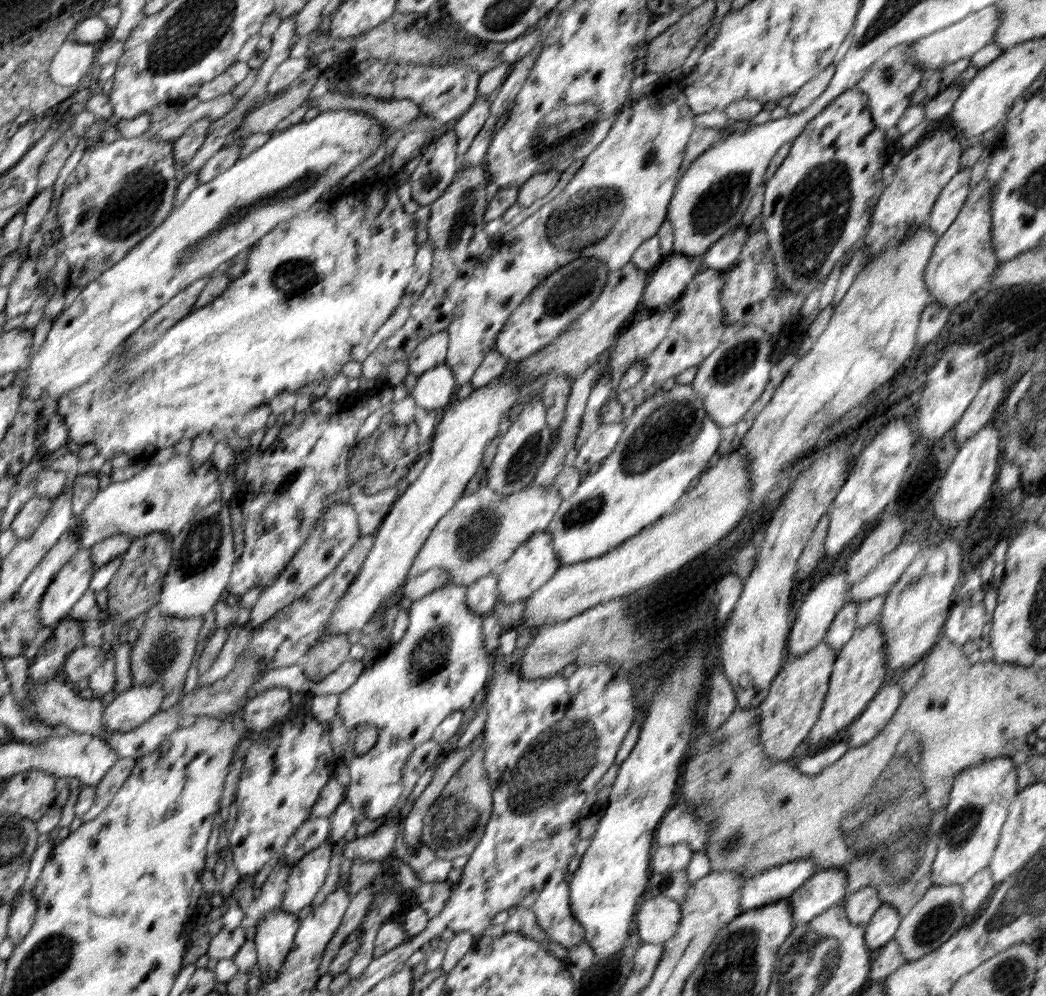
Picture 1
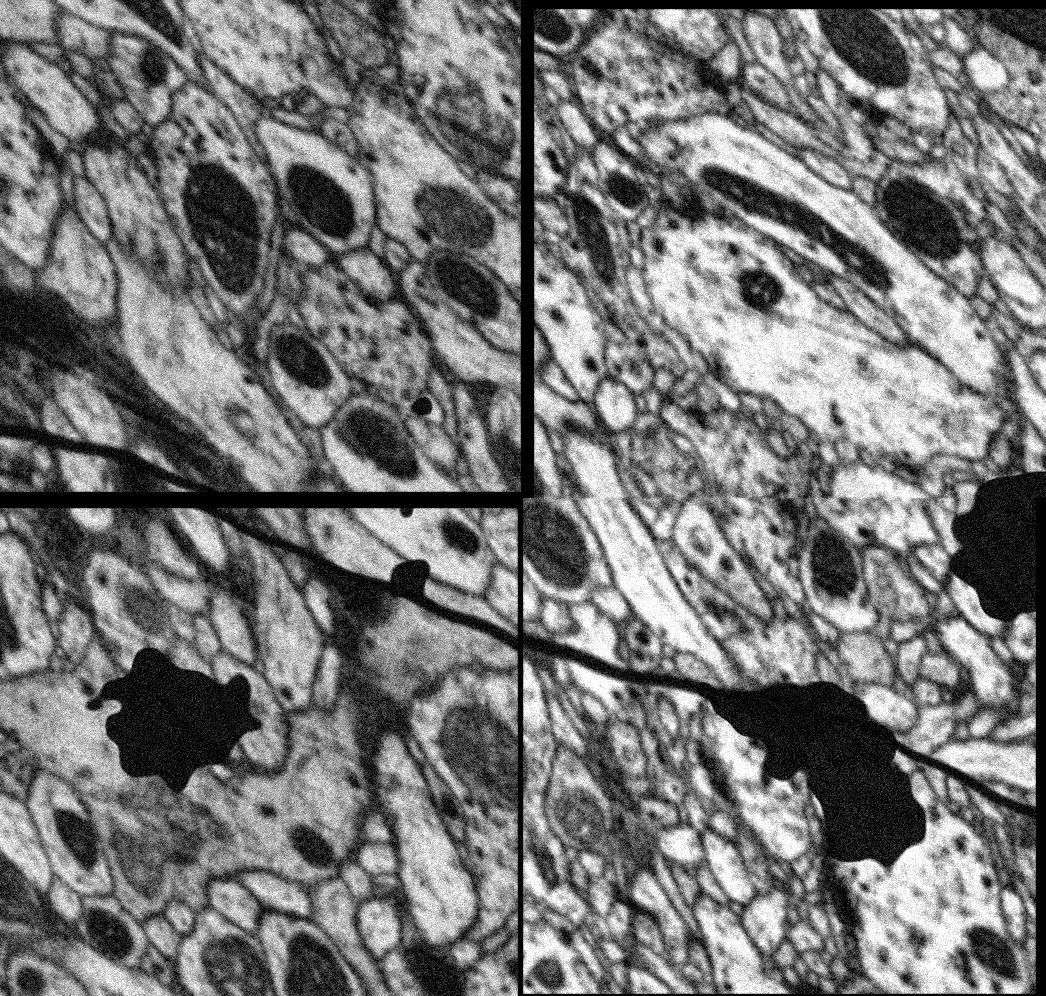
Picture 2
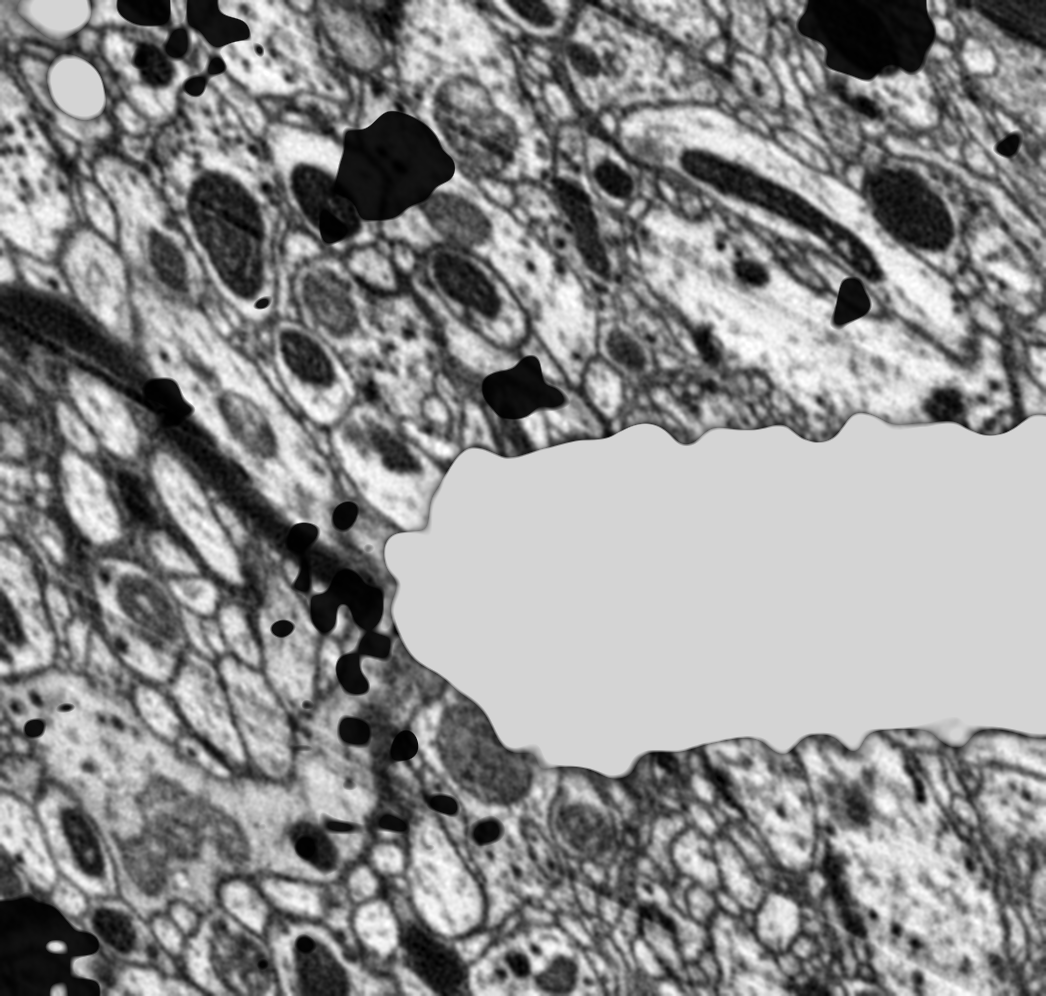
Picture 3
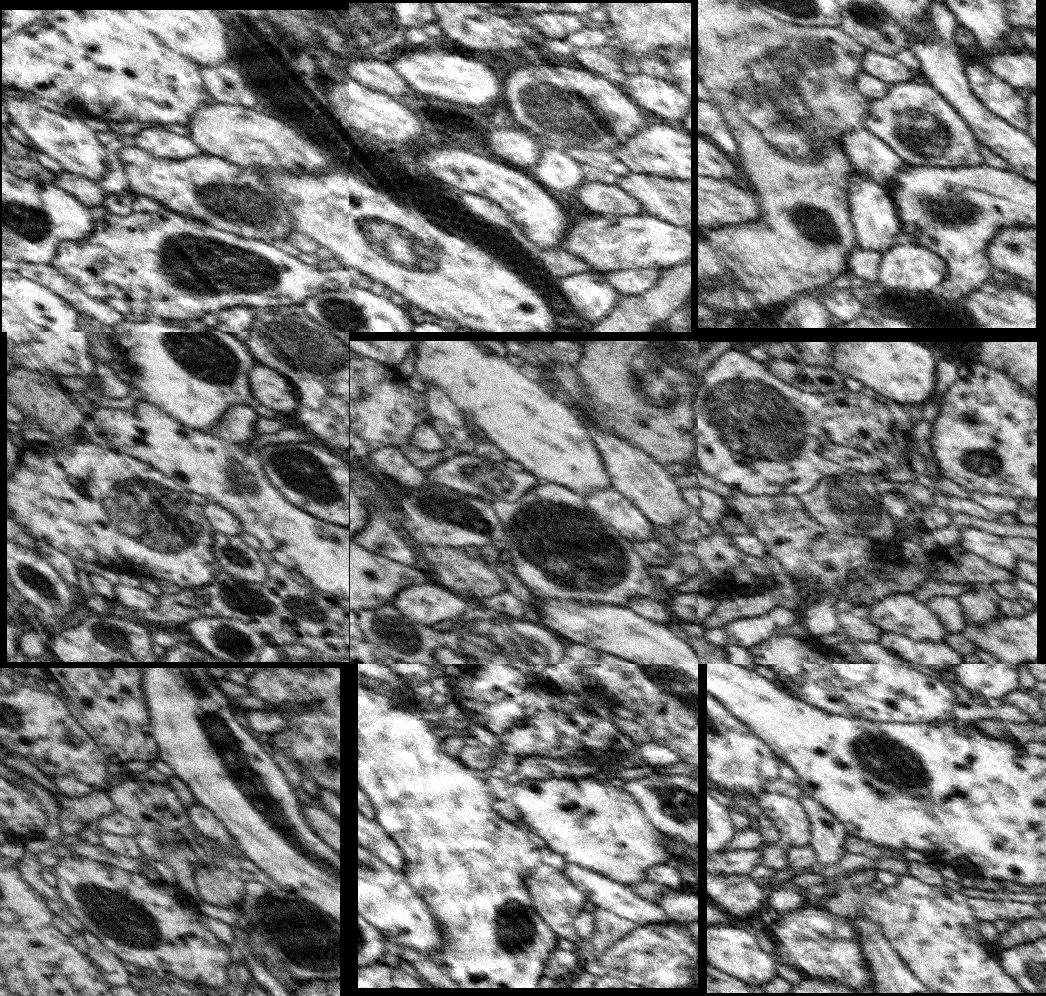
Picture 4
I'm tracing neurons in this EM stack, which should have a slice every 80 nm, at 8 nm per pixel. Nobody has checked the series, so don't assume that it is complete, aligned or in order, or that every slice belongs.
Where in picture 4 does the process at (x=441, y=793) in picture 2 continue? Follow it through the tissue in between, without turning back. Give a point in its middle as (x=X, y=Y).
(x=821, y=379)

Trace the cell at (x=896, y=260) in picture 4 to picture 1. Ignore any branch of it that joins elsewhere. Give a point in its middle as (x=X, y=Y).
(x=656, y=919)

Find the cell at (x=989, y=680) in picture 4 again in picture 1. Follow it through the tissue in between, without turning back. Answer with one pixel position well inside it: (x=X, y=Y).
(x=276, y=935)

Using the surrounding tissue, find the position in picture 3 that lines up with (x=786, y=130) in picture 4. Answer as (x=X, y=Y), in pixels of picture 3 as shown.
(x=214, y=833)

